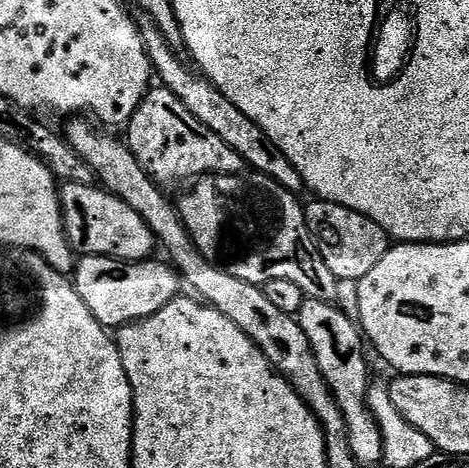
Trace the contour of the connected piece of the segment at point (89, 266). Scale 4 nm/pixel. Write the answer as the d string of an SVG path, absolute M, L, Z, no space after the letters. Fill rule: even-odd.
M80 256L73 274L77 295L85 299L85 307L89 307L89 311L93 311L95 318L108 330L118 330L132 321L143 321L161 311L161 307L181 293L179 272L166 260L155 260L118 261L115 257Z

